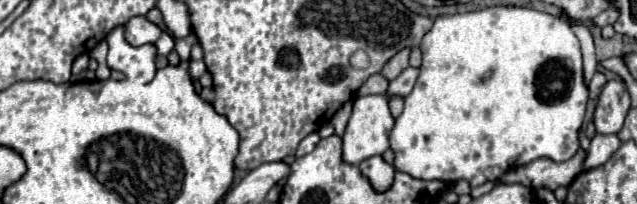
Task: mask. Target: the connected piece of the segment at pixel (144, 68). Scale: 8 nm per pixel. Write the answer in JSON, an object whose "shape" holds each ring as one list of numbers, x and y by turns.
{"shape":[[114,28,108,36,108,68,122,72,130,80,142,80,144,84,156,76,156,46,142,44,132,46,126,38,122,28]]}

